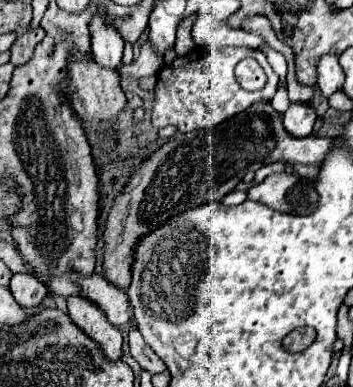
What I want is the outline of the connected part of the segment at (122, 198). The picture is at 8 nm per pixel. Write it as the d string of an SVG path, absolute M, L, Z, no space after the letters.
M255 102L243 114L207 128L177 134L129 174L127 184L115 196L103 230L103 276L113 286L127 290L131 282L133 248L139 238L159 228L167 218L209 200L221 200L235 190L247 172L283 160L293 166L295 174L315 180L321 160L333 146L333 138L293 138L283 126L283 114L273 110L269 102Z

